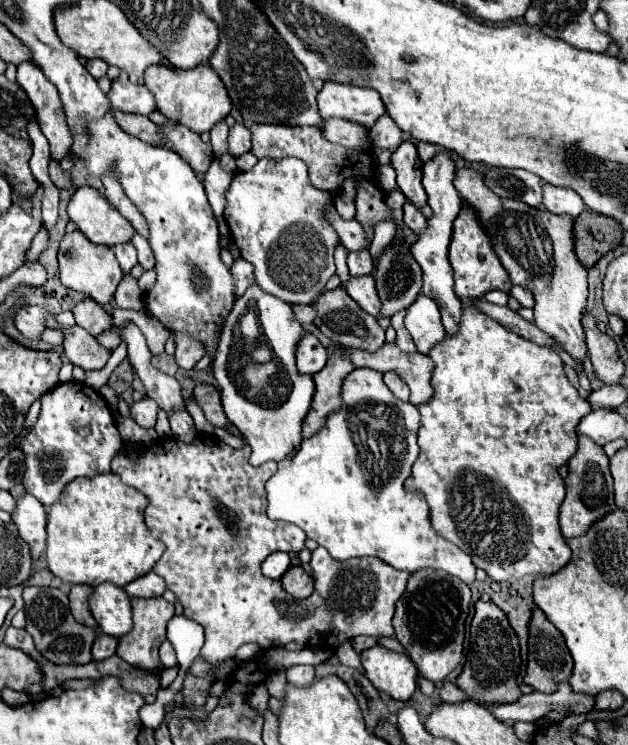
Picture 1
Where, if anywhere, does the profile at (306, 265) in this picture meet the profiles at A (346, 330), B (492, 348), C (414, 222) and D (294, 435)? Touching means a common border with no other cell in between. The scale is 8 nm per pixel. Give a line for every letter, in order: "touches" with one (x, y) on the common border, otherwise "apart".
A: touches (318, 298)
B: apart
C: apart
D: touches (272, 294)

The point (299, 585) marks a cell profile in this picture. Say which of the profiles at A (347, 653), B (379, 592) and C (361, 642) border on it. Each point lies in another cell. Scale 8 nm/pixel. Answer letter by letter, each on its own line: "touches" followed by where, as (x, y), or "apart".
A: apart
B: touches (305, 597)
C: apart

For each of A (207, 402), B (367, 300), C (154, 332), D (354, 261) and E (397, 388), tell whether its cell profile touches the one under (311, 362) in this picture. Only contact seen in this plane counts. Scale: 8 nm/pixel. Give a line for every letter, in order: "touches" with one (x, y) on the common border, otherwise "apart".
A: apart
B: apart
C: apart
D: apart
E: apart

